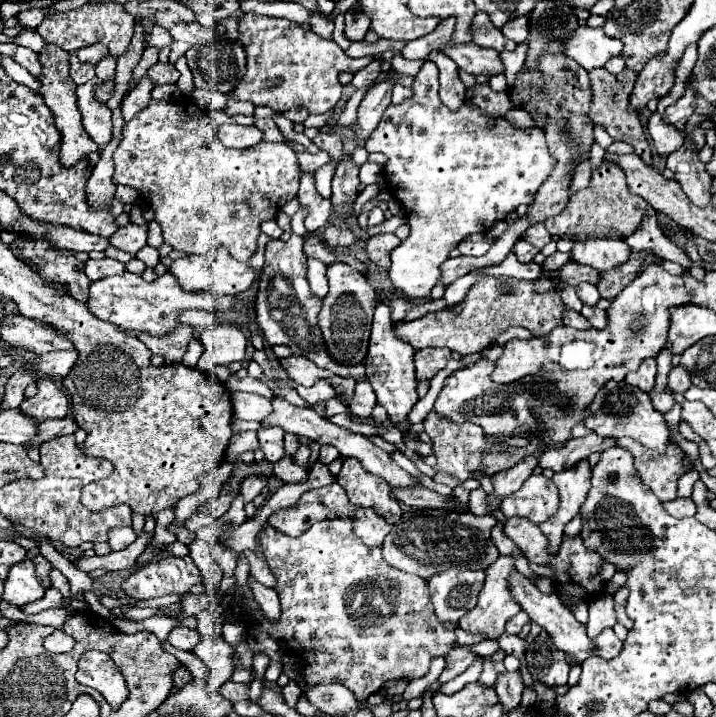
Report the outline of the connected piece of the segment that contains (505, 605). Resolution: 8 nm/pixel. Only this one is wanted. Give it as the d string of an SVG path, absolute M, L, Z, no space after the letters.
M502 554L488 570L486 570L486 584L482 588L478 606L474 606L474 610L470 610L466 616L460 618L460 628L472 634L482 634L486 640L496 640L502 632L506 622L516 616L520 612L520 606L514 602L510 590L508 590L508 574L514 568L514 558L508 554Z

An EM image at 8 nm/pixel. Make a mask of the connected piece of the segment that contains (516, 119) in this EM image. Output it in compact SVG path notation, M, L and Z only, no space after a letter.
M514 108L510 110L506 116L504 116L514 128L520 128L520 130L530 130L530 128L536 128L536 122L534 118L530 118L530 114L522 108Z

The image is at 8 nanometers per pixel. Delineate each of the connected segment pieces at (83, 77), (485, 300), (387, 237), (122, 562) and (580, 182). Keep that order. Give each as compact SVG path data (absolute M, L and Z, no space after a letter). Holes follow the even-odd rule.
M70 54L70 78L74 80L74 84L84 84L88 80L94 78L94 64L86 64L86 62L80 62L76 54Z
M480 278L464 298L462 314L454 316L450 310L426 314L422 318L410 322L398 322L394 326L396 336L402 342L408 342L412 348L450 348L458 354L476 354L488 346L492 346L506 328L522 326L532 332L532 336L546 336L554 328L562 326L562 310L564 302L560 300L558 292L534 294L534 282L530 280L498 280L498 278ZM500 288L510 288L510 294L502 294Z
M376 234L366 242L366 252L370 260L382 268L390 268L390 252L400 244L394 234Z
M142 534L136 538L136 542L132 542L128 546L128 550L122 552L110 552L106 556L92 556L92 558L82 558L78 562L74 562L80 570L84 572L92 572L96 568L104 568L104 570L128 570L136 564L138 556L144 552L148 542L148 534Z
M590 156L584 158L584 162L578 166L576 174L574 174L574 180L572 180L572 186L570 186L570 194L582 190L588 186L590 182L590 172L592 172L592 166L590 166Z

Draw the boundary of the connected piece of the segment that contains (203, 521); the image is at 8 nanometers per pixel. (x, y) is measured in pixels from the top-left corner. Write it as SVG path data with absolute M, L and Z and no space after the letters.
M198 512L189 518L185 523L184 527L189 531L195 533L195 531L201 527L210 525L214 522L214 518L210 514Z

